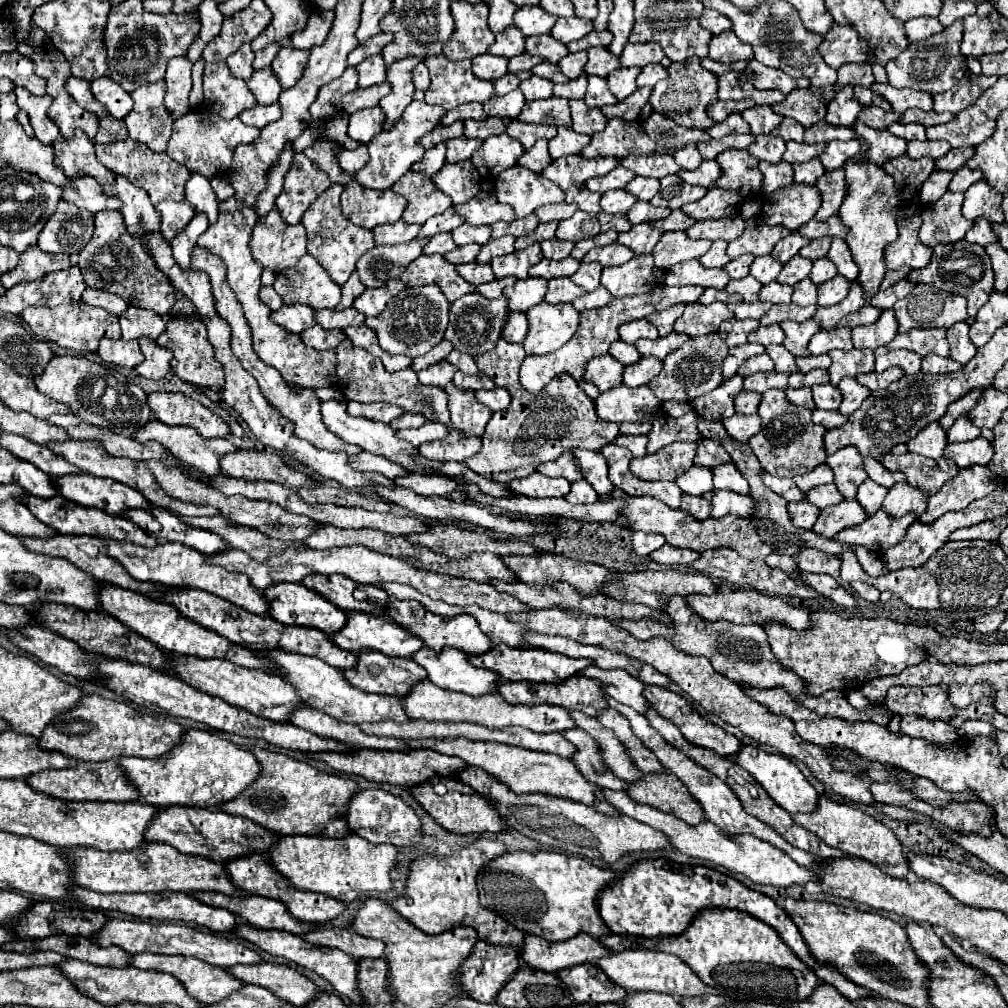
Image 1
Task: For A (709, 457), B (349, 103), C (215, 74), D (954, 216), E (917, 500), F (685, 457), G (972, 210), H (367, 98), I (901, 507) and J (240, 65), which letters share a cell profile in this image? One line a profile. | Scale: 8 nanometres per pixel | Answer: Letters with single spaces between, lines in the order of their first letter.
A
B H
C
D
E I
F
G
J

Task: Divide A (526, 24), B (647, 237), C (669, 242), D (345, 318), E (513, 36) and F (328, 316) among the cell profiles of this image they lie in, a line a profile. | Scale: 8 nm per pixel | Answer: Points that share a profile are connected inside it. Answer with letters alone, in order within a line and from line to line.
A
B
C
D F
E

